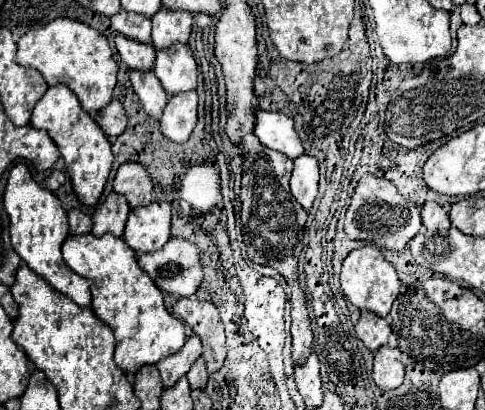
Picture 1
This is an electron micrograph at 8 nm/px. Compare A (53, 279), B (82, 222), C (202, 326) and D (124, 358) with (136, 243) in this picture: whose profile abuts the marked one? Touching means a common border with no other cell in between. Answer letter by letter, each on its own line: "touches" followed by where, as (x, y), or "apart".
A: apart
B: apart
C: apart
D: touches (128, 246)

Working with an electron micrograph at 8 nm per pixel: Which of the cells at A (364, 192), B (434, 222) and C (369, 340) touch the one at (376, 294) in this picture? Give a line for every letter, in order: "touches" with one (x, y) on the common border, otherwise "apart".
A: touches (372, 245)
B: apart
C: touches (376, 313)

